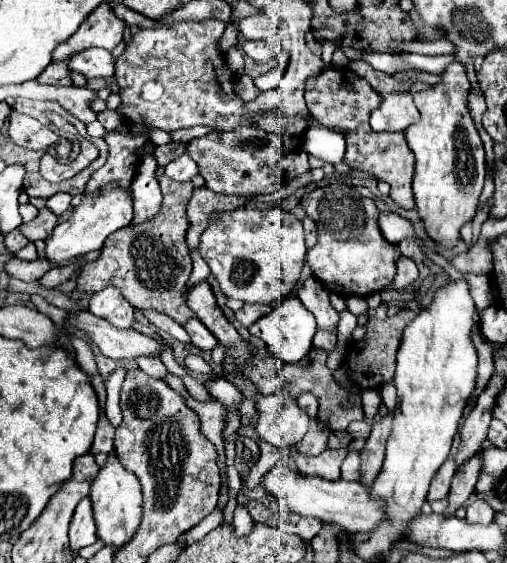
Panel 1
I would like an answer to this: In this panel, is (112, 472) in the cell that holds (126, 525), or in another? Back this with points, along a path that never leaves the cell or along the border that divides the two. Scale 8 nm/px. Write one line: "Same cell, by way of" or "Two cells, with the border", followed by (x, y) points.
Same cell, by way of (129, 511), (118, 496)

